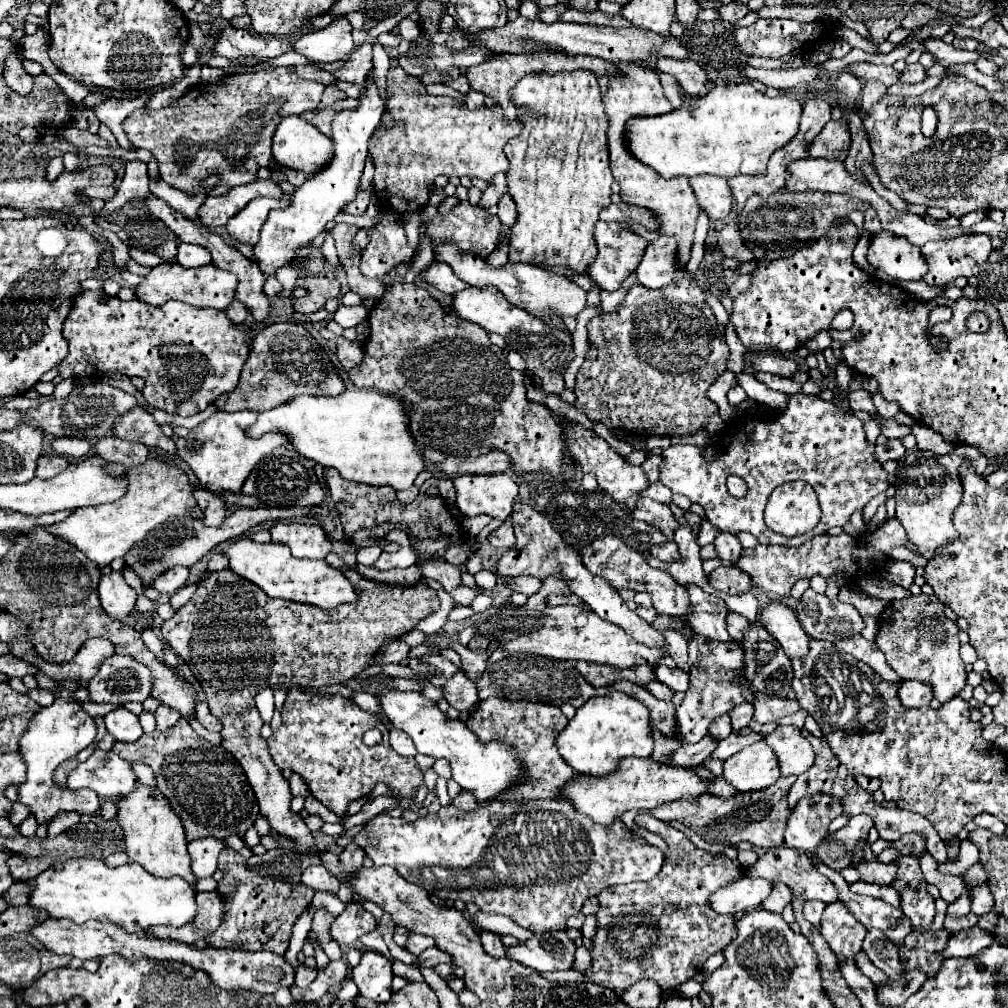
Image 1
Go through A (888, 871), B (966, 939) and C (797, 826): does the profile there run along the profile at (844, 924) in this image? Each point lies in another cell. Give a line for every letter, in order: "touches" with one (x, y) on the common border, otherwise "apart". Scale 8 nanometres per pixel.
A: apart
B: apart
C: apart

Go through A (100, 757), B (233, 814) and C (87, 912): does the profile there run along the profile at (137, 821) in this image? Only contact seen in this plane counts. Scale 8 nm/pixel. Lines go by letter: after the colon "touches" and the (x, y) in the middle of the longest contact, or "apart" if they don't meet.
A: touches (129, 791)
B: touches (174, 811)
C: touches (162, 876)

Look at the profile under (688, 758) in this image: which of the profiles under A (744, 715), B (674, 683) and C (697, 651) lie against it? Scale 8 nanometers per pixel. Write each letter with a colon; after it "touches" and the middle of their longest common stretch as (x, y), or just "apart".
A: apart
B: apart
C: touches (697, 741)

